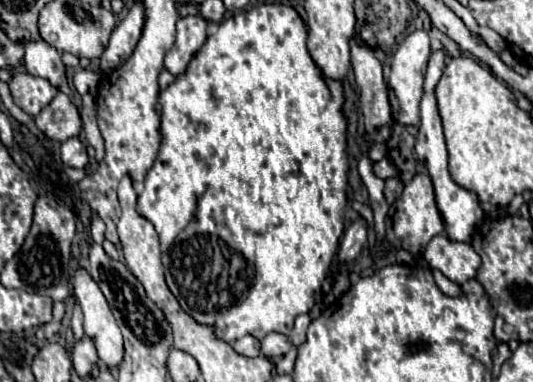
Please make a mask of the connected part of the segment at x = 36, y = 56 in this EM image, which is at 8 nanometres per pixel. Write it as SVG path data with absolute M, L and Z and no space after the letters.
M45 40L25 42L23 64L31 76L45 78L55 88L59 88L65 78L65 64L61 62L61 54Z

